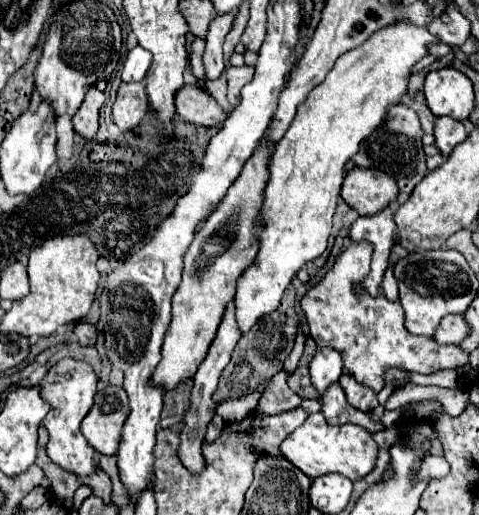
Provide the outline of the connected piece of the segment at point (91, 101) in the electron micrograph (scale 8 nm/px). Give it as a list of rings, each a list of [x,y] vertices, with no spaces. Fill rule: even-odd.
[[[90,87],[86,93],[86,99],[78,113],[72,117],[74,131],[82,135],[84,139],[94,139],[98,133],[98,111],[104,105],[106,97],[98,87]]]

